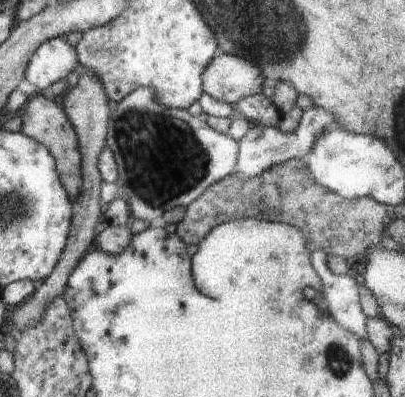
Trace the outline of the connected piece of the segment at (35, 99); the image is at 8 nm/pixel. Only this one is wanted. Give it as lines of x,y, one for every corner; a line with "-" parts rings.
42,94
31,96
28,99
27,109
22,115
21,132
34,138
47,148
56,162
57,172
61,182
71,201
77,200
82,188
82,158
79,152
78,138
73,124
69,122
63,106
57,104
54,99
48,99

